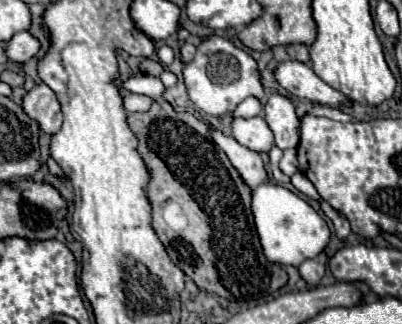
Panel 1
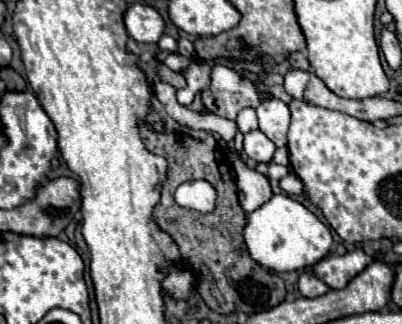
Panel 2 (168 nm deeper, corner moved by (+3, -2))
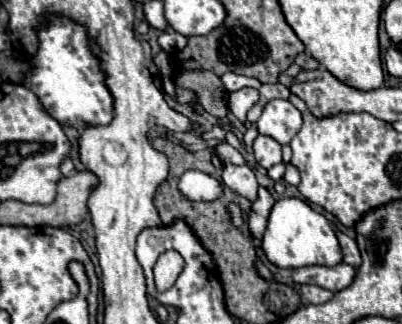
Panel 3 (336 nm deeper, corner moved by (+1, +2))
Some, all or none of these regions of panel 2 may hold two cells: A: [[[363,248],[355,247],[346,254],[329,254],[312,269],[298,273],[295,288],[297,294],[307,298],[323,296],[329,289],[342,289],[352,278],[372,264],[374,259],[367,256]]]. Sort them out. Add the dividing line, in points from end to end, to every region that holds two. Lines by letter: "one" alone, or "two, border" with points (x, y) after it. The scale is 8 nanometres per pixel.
A: two, border (312, 269), (320, 278), (330, 288)

